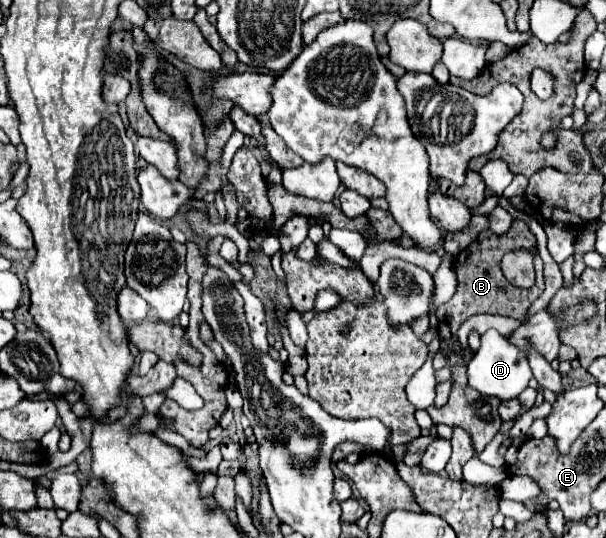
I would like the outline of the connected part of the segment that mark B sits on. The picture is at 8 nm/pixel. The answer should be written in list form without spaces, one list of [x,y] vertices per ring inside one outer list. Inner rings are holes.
[[[515,219],[511,229],[503,235],[493,235],[491,231],[481,231],[479,239],[469,245],[467,249],[457,255],[455,263],[455,275],[457,275],[457,291],[455,295],[443,303],[437,311],[437,323],[439,323],[439,337],[441,347],[449,347],[455,353],[463,353],[459,341],[457,341],[457,329],[459,325],[469,319],[473,313],[491,313],[491,315],[505,315],[513,319],[525,319],[527,309],[533,305],[533,301],[543,293],[545,279],[543,279],[543,263],[539,257],[535,257],[535,271],[537,271],[537,283],[531,289],[519,289],[501,273],[501,257],[511,249],[535,249],[535,235],[529,231],[527,223],[521,219]]]

